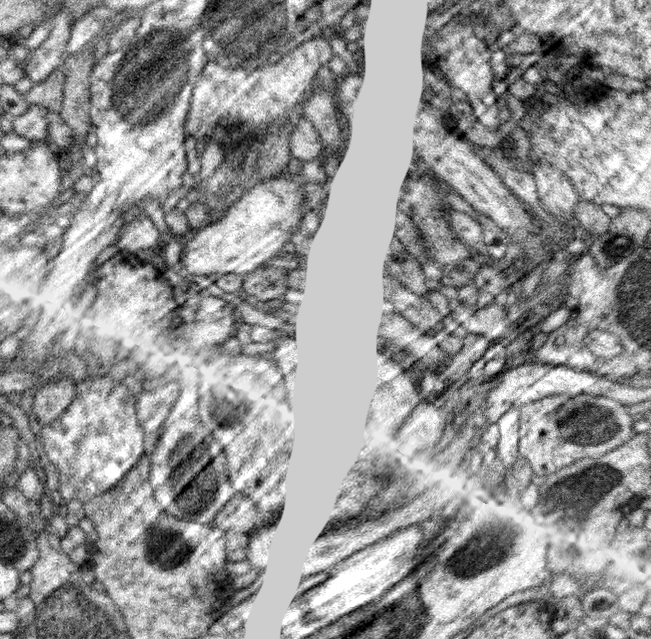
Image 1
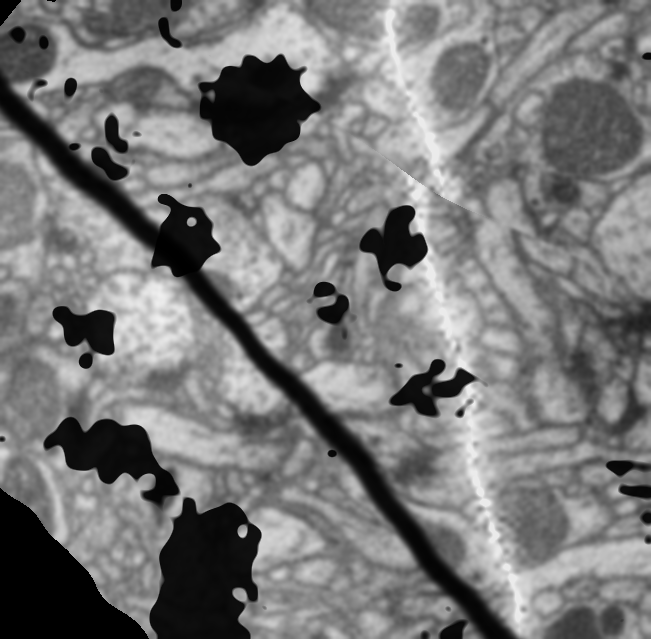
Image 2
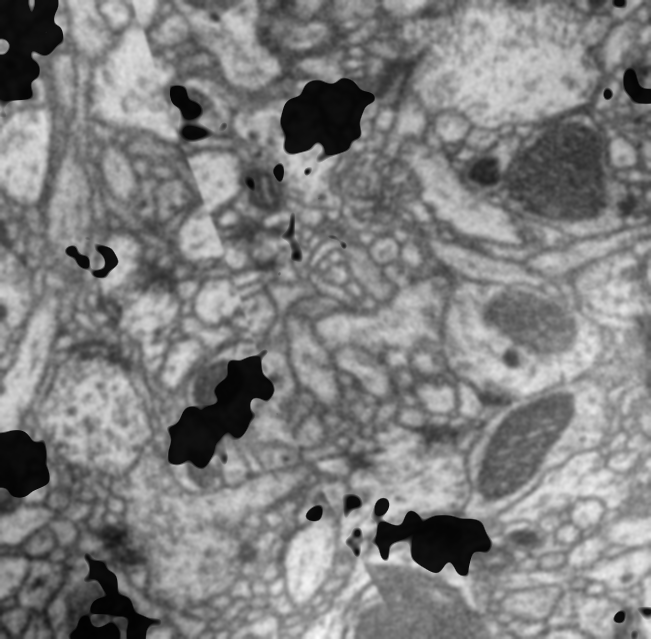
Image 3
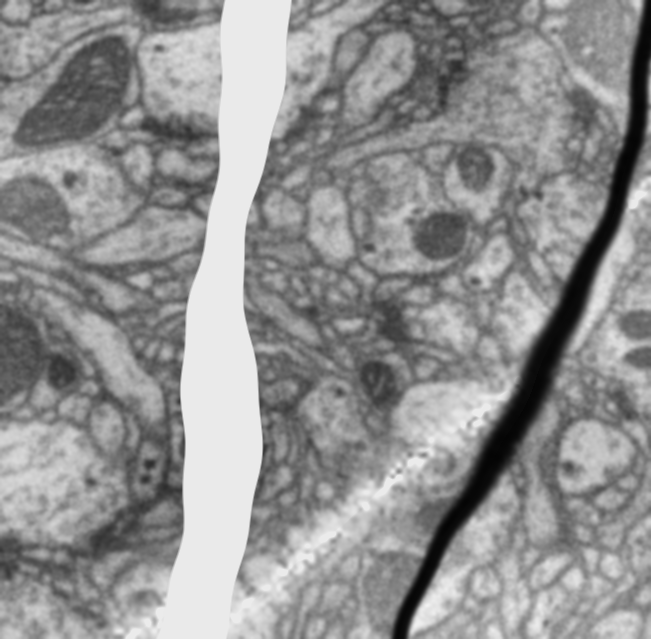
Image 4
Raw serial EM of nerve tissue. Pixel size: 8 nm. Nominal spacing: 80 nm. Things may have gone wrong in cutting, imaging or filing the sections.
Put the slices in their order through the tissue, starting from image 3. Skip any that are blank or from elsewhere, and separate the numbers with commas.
3, 4, 2, 1

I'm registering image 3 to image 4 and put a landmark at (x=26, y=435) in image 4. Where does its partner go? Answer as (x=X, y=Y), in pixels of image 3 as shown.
(x=524, y=105)

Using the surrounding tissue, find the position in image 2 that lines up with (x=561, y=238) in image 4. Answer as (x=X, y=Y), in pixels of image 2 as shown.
(x=161, y=319)

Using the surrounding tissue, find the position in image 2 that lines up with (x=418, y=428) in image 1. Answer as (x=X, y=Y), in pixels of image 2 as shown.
(x=298, y=198)

